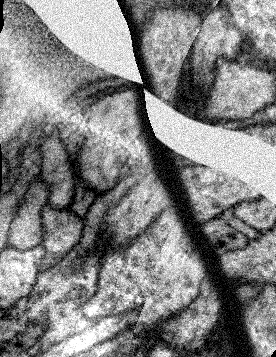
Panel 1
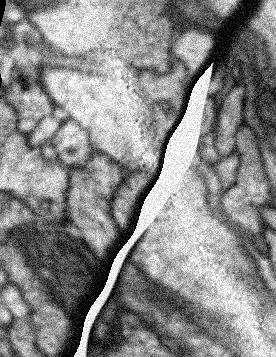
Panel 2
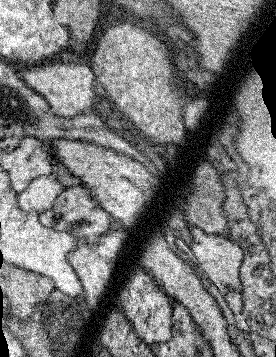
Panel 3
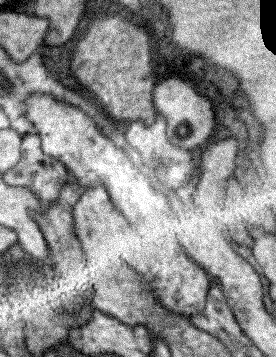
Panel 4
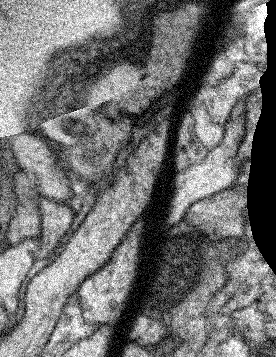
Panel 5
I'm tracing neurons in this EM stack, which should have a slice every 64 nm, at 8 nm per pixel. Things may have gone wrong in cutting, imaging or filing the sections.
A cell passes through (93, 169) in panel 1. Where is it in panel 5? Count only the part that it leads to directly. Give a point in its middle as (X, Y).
(89, 161)

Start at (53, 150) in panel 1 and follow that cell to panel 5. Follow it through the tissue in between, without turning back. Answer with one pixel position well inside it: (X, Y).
(31, 154)

